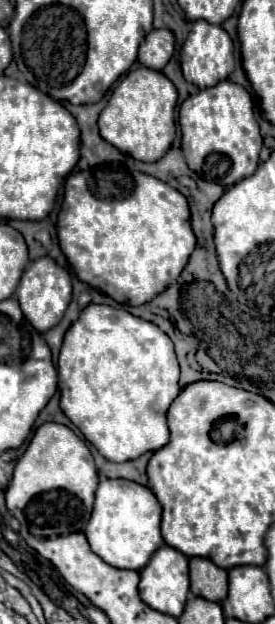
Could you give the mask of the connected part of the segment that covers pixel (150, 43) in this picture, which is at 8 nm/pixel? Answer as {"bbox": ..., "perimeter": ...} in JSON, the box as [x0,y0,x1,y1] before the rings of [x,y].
{"bbox":[139,29,175,71],"perimeter":[[[153,29],[139,45],[139,63],[149,69],[161,71],[173,55],[173,45],[175,37],[169,29]]]}

